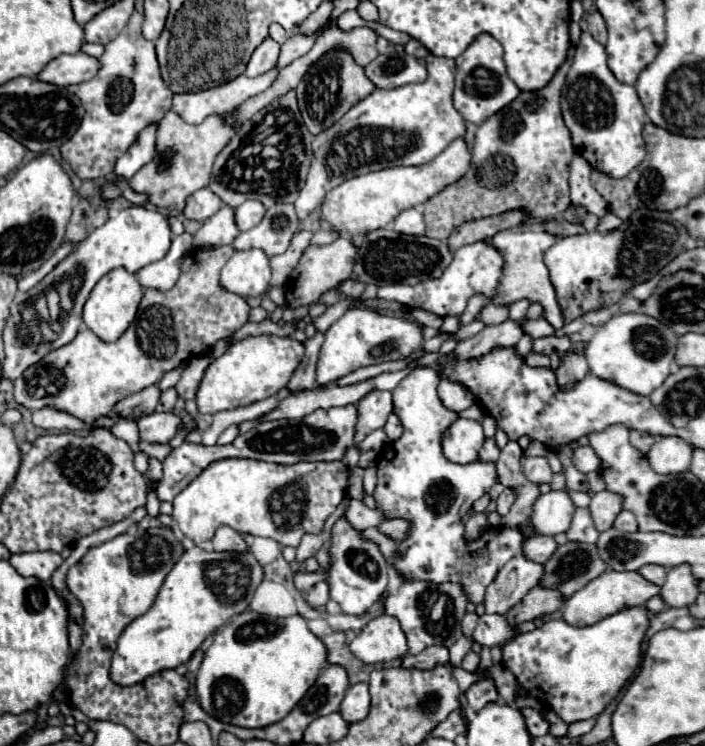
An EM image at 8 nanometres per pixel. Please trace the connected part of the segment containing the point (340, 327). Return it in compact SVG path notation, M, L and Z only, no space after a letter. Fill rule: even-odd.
M349 309L341 319L337 319L325 333L325 343L321 347L319 363L317 363L317 383L327 385L359 367L397 361L409 357L423 343L421 325L407 321L403 317L389 317L369 309Z

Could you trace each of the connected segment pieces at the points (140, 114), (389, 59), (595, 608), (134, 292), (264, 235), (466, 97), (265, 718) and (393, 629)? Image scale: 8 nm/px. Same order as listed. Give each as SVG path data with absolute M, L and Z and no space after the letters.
M133 13L119 37L105 47L99 73L87 83L69 87L81 99L85 117L75 135L61 145L61 157L79 179L111 175L115 161L135 143L141 129L159 123L171 109L173 93L161 79L155 45L141 35L141 21L143 15Z
M389 53L375 57L367 67L365 75L373 81L375 87L395 89L407 83L419 83L427 79L427 69L417 63L415 57L407 53Z
M605 571L603 575L599 575L597 579L593 579L591 583L587 583L581 591L573 593L565 605L563 605L563 619L573 625L573 627L585 627L585 625L593 625L621 609L627 607L641 607L645 605L653 595L659 593L657 585L651 585L647 579L643 579L639 573L631 573L631 571Z
M123 267L113 269L91 291L91 297L87 299L83 309L83 321L103 341L117 341L125 333L125 329L133 323L141 297L143 297L143 287L139 285L137 277L125 271Z
M279 203L267 209L263 221L249 229L241 231L231 247L235 251L247 251L247 249L261 249L267 257L279 255L289 247L291 237L295 235L299 227L299 219L295 217L293 205Z
M481 33L479 37L475 37L475 41L455 59L455 65L457 73L453 105L469 123L483 123L487 117L495 115L499 109L503 109L503 105L509 105L521 93L505 71L501 43L489 33Z
M243 611L213 635L213 643L205 651L205 659L197 671L195 689L199 705L211 717L239 727L267 727L281 721L301 701L325 665L327 647L307 629L307 621L301 615L279 619L255 611Z
M383 613L357 633L351 643L351 651L369 665L387 663L407 655L407 639L399 621Z

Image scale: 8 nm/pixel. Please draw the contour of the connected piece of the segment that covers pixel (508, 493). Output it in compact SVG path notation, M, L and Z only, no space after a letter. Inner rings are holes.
M507 487L507 489L497 497L497 511L499 511L499 515L507 515L509 509L511 509L511 505L513 505L513 501L515 501L515 493L513 493L513 489Z

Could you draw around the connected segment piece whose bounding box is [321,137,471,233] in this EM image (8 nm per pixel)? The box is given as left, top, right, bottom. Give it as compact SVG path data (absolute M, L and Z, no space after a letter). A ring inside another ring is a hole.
M459 137L443 153L439 153L433 161L425 165L389 167L343 181L335 189L331 189L331 193L327 193L321 209L321 219L329 221L329 225L335 227L337 231L349 231L349 233L369 233L387 227L403 209L425 203L447 185L459 181L469 171L469 167L471 167L471 151L467 149L465 139Z

